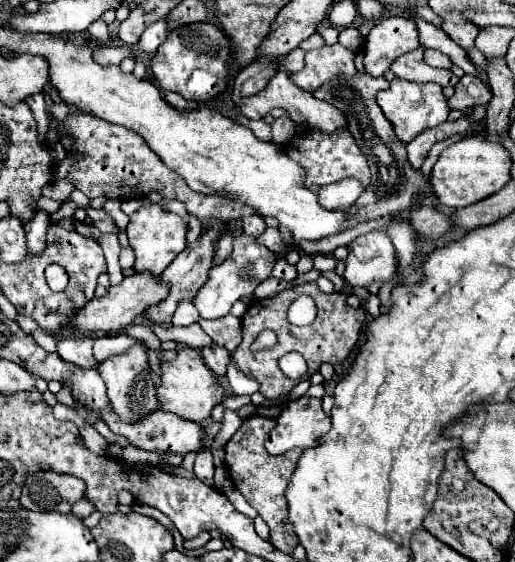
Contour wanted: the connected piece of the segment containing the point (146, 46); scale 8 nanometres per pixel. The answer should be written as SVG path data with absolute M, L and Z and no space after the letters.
M161 19L161 21L157 21L145 29L145 33L141 35L141 41L137 43L137 49L153 55L165 39L167 39L167 23L165 23L165 19Z

